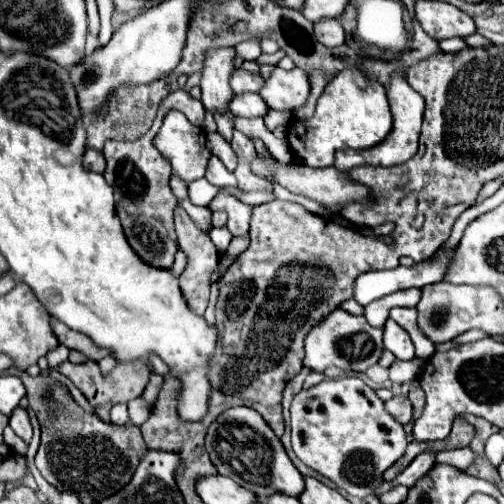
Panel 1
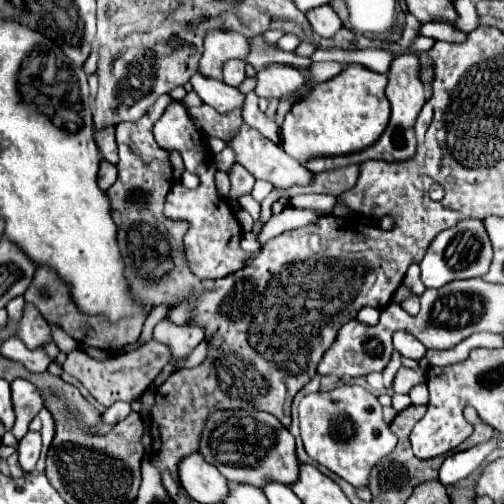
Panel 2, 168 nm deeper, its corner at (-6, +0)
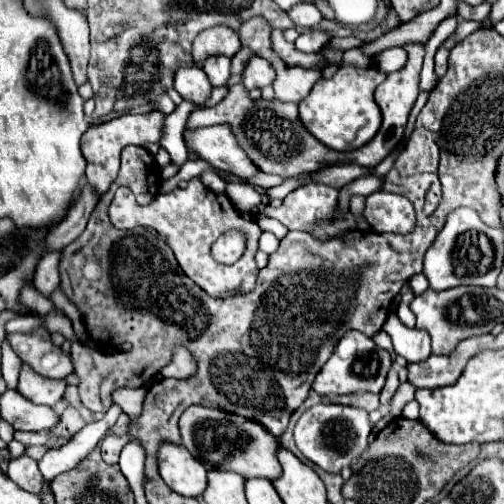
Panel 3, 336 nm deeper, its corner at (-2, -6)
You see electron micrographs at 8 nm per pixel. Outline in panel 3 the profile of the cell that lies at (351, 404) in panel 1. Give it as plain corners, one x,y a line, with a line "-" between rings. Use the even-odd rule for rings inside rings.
320,403
310,407
306,413
302,413
302,417
294,427
294,441
296,447
302,451
302,455
312,463
316,463
320,469
328,473
340,473
342,467
350,465
366,451
370,431
372,425
364,409

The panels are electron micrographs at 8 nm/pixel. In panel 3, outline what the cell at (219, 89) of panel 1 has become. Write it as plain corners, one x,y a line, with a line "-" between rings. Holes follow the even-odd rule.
212,27
204,29
196,39
194,39
194,63
202,65
202,61
208,55
226,55
234,57
240,51
240,37
236,31
230,27

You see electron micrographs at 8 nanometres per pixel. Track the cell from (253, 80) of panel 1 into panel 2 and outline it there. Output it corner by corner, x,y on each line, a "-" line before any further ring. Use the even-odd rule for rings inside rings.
238,59
226,61
224,63
224,83
226,85
232,85
232,87
240,87
242,81
246,79
244,67
246,67
244,61
238,61

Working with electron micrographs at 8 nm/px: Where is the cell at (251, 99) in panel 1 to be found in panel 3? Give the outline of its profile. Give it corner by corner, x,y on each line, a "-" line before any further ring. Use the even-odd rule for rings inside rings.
194,63
178,67
178,71
174,71
174,81
176,91
182,95
182,99
198,105
202,105
208,99
212,89
212,85
206,79
206,73

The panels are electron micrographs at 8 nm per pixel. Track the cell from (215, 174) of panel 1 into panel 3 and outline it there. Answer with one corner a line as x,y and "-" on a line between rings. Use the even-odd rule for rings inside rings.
268,231
262,233
262,237
260,237
260,249
262,249
264,253
272,255
272,253
278,249
278,245
280,245
280,241
278,241
272,233
268,233

